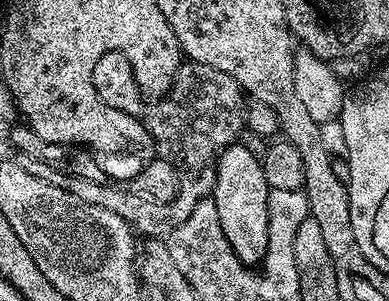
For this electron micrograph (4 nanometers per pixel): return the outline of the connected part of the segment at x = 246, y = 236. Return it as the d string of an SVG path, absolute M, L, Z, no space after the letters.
M240 141L229 143L216 164L216 187L211 193L214 205L218 209L218 221L230 249L245 265L263 264L268 244L268 193L264 165L259 154L256 155Z

